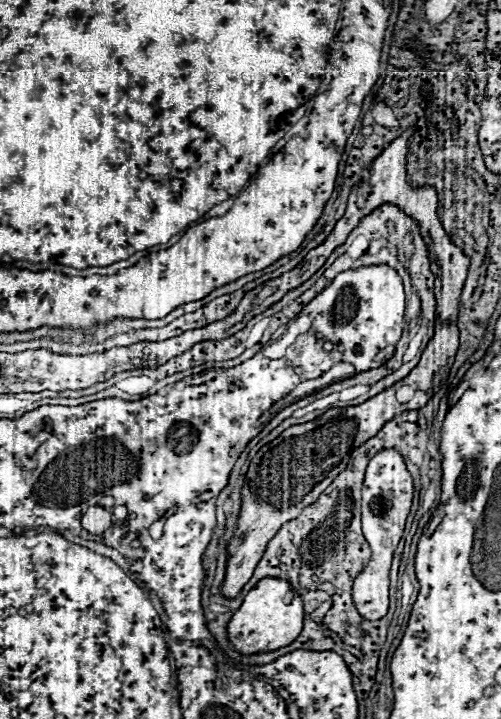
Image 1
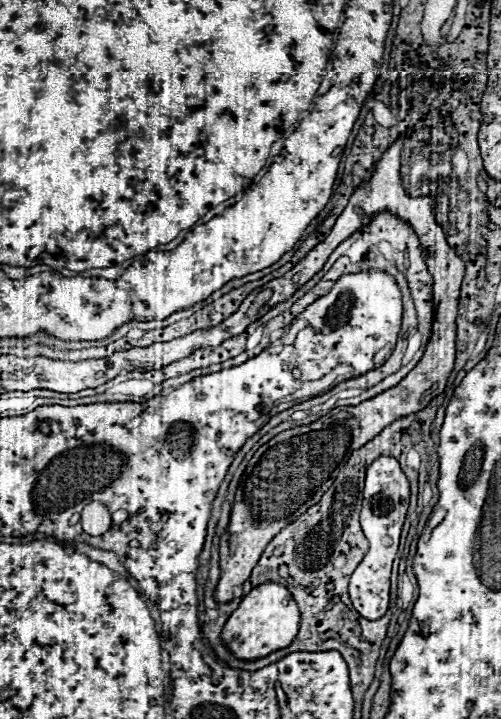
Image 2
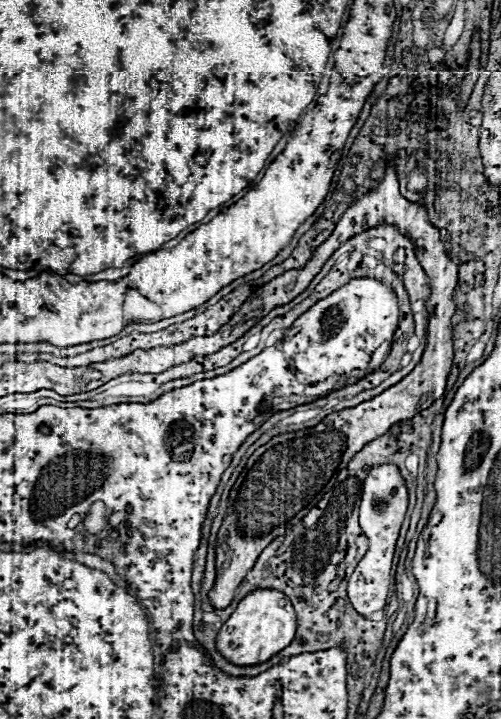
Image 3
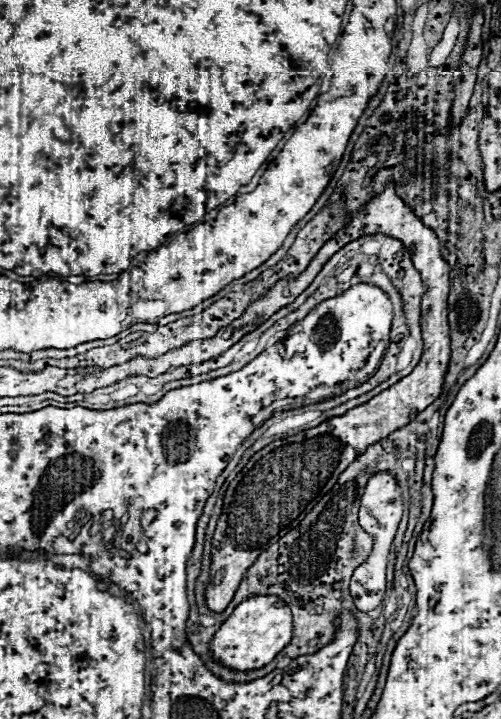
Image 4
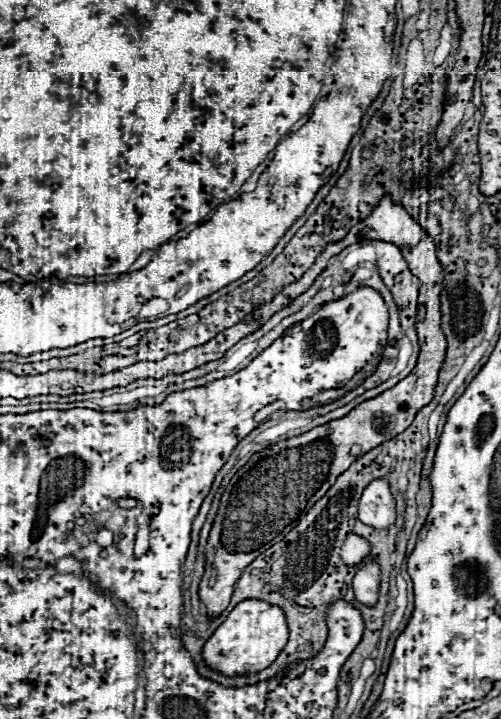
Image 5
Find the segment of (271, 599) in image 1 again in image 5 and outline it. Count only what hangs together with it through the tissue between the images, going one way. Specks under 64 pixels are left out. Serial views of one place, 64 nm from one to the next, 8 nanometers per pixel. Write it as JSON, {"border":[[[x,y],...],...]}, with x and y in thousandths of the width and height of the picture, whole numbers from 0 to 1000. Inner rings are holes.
{"border":[[[491,834],[479,837],[459,851],[451,865],[443,865],[439,873],[415,887],[415,893],[407,896],[407,921],[451,940],[515,935],[551,918],[571,893],[575,865],[567,848],[523,834]]]}

